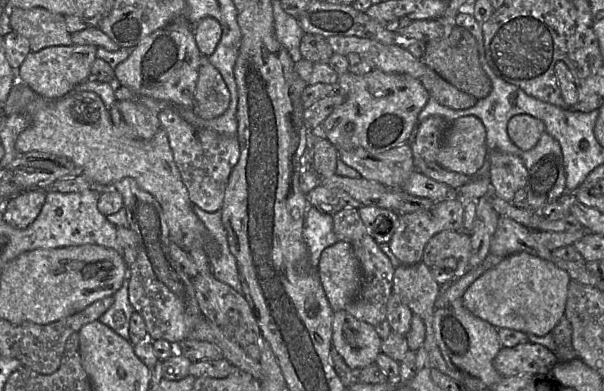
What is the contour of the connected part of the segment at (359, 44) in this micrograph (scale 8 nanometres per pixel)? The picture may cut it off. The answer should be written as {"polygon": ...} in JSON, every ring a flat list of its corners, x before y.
{"polygon":[[359,37,326,38,334,54,347,56,356,53,364,57,372,69,386,73,409,74,420,79,426,65,421,59,414,58,402,43,383,45,379,42]]}

